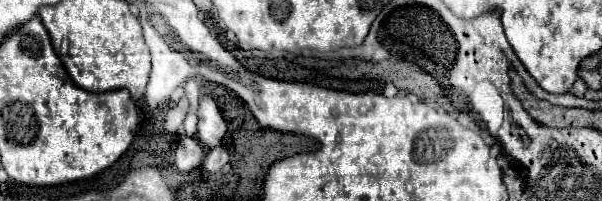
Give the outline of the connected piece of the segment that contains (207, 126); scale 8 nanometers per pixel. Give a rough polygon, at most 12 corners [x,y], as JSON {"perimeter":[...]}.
{"perimeter":[[213,98],[199,100],[197,140],[219,146],[227,124]]}

